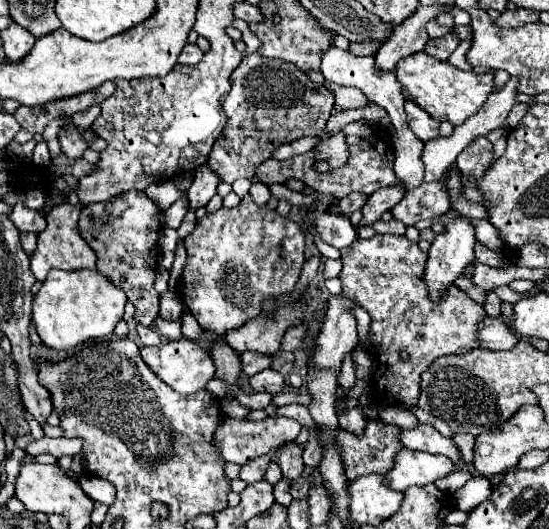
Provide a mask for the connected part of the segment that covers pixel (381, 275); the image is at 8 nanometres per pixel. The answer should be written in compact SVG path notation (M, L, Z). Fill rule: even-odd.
M376 235L368 241L356 239L344 253L342 265L342 293L372 317L368 351L374 355L378 369L372 379L376 401L404 407L416 405L420 397L420 375L434 359L478 347L476 329L486 311L458 287L450 287L444 301L434 305L422 281L426 253L416 243L398 235ZM400 351L408 351L410 359L400 361Z

